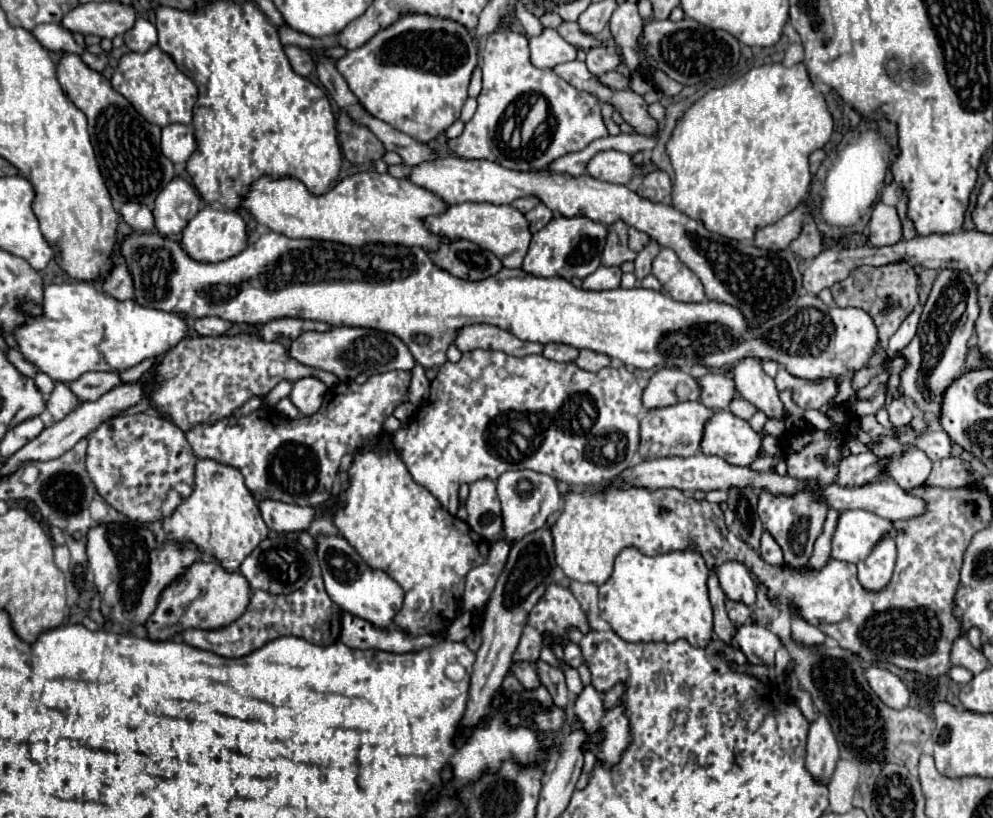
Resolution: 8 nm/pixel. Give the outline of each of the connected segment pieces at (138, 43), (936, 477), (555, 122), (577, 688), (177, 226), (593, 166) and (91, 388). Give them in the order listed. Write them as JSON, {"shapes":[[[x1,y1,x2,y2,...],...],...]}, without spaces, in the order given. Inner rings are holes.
{"shapes":[[[138,18,134,22,134,26,132,26,132,30,128,30,128,34,124,34,124,42,126,42,126,46,132,52,146,52,146,50,150,50,158,42,154,24,150,24,144,18]],[[944,458,936,460,932,464,932,472,926,478,924,486,936,486,936,488,962,488,968,486,968,482,974,482,974,476,970,478,970,472,962,468,960,458]],[[492,32,486,38,484,50,482,50,482,92,478,94,478,108,476,114,472,116,472,120,468,124,464,124,464,132,458,138,450,138,448,140,448,148,452,152,456,152,462,158,482,158,482,160,492,160,502,164,504,168,510,170,520,170,520,172,536,172,546,168,552,160,570,154,570,152,578,152,584,150,592,140,598,140,602,136,608,136,604,118,600,114,600,100,594,94,576,90,572,84,564,82,562,78,558,78,550,68,538,70,532,66,530,62,530,52,528,52,528,40,524,34,516,34,516,32],[538,98,544,98,548,104,548,120,544,120,542,124,536,126,534,134,530,140,522,142,520,130,522,130,522,108,532,108,536,104]],[[558,660,558,662,560,662,560,670,562,670,564,678,566,678,566,686,568,686,568,690,570,690,572,694,580,694,584,684,582,684,582,680,580,680,578,672,576,672,574,668,570,668,564,660]],[[174,178,156,198,156,206,152,210,156,230,164,236,176,236,186,228,188,220,194,218,198,210,200,200,192,186,182,178],[182,206,186,206,186,210,180,210]],[[616,150,600,152,588,162,590,176,612,184,632,184,652,170,658,170,658,168,652,164,650,158,644,158,642,164,634,164,630,154,616,152]],[[88,372,88,374,82,374,76,382,70,382,68,388,74,392,74,396,80,402,92,402,92,400,98,400,108,390,112,390,116,384,120,384,120,374]]]}

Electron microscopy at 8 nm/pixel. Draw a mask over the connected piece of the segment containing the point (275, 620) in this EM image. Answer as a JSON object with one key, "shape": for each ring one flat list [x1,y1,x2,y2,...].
{"shape":[[310,578,304,590,296,590,288,596,274,596,256,590,250,598,246,612,230,626,218,630,186,630,182,632,182,636,186,644,194,648,208,650,224,658,242,658,280,636,302,636,304,640,318,646,334,644,340,638,340,616,342,612,326,594,322,578]]}

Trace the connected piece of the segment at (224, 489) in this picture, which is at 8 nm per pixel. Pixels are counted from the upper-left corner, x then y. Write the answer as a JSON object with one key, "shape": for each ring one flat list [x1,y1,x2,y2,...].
{"shape":[[198,460,192,496,170,518,164,518,162,526,168,542,190,542,206,560,216,560,228,572,236,572,244,558,268,536,258,504,244,484,244,476,236,468,214,460]]}

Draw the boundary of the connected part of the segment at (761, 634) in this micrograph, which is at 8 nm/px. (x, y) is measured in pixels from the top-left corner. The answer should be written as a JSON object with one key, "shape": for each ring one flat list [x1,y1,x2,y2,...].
{"shape":[[748,622,736,630,734,640,738,642,740,650,748,658,750,664,766,664,774,666,774,654,782,648,780,638,770,632,768,628,758,626,756,622]]}

